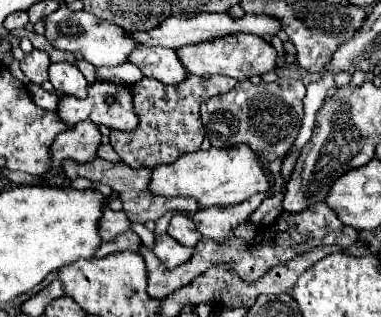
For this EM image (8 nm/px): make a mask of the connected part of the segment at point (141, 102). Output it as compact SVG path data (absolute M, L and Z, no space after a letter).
M189 75L187 81L181 81L179 85L165 85L157 79L143 77L141 81L129 85L139 125L133 131L113 129L109 135L109 143L119 153L119 157L131 167L157 167L161 163L173 163L181 155L197 151L201 147L201 141L205 137L205 127L199 115L201 103L213 95L229 91L233 85L235 79L223 75Z

